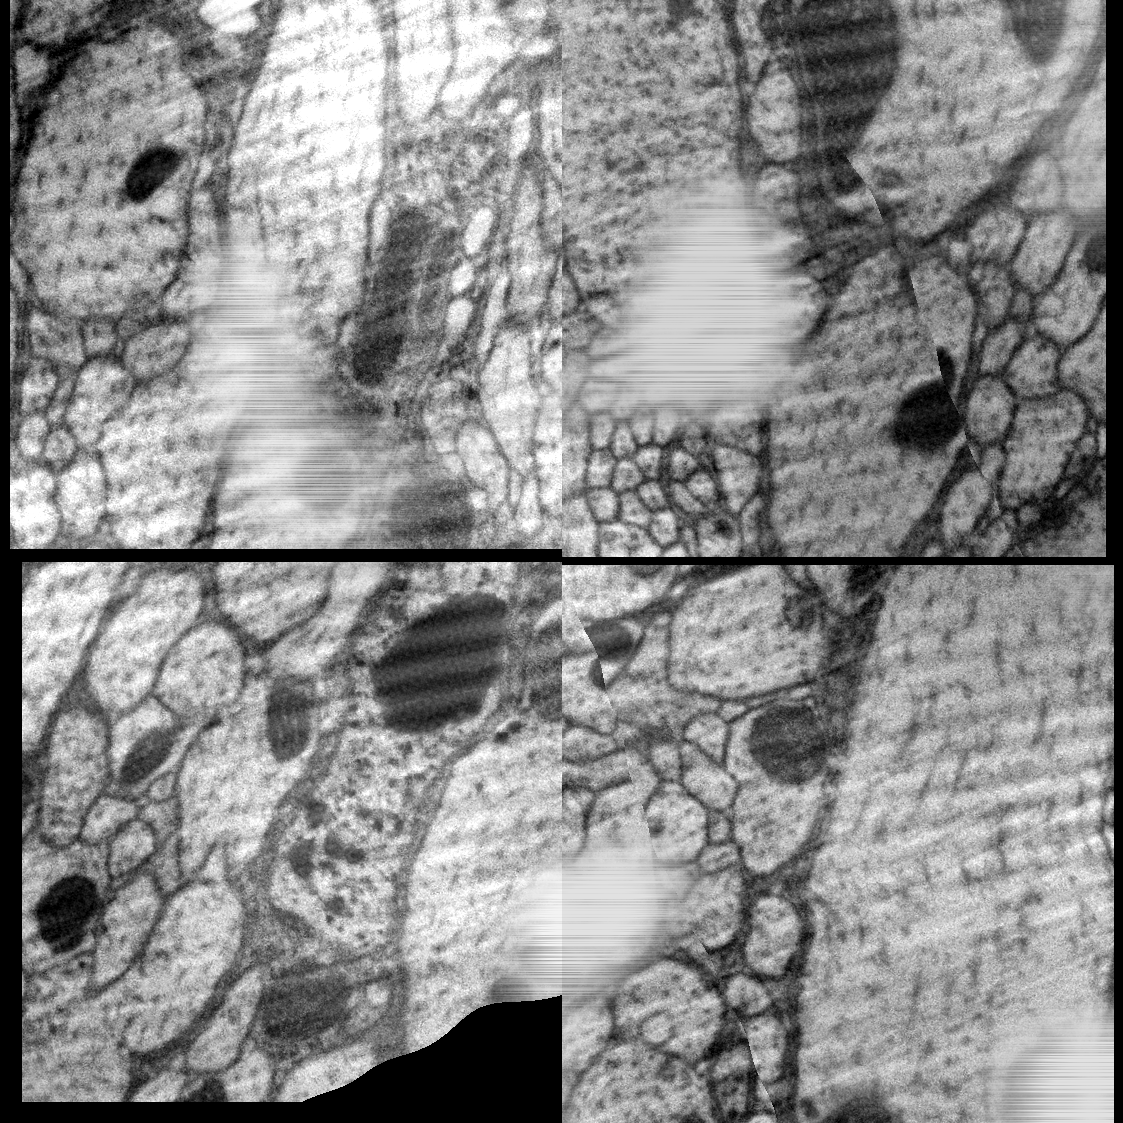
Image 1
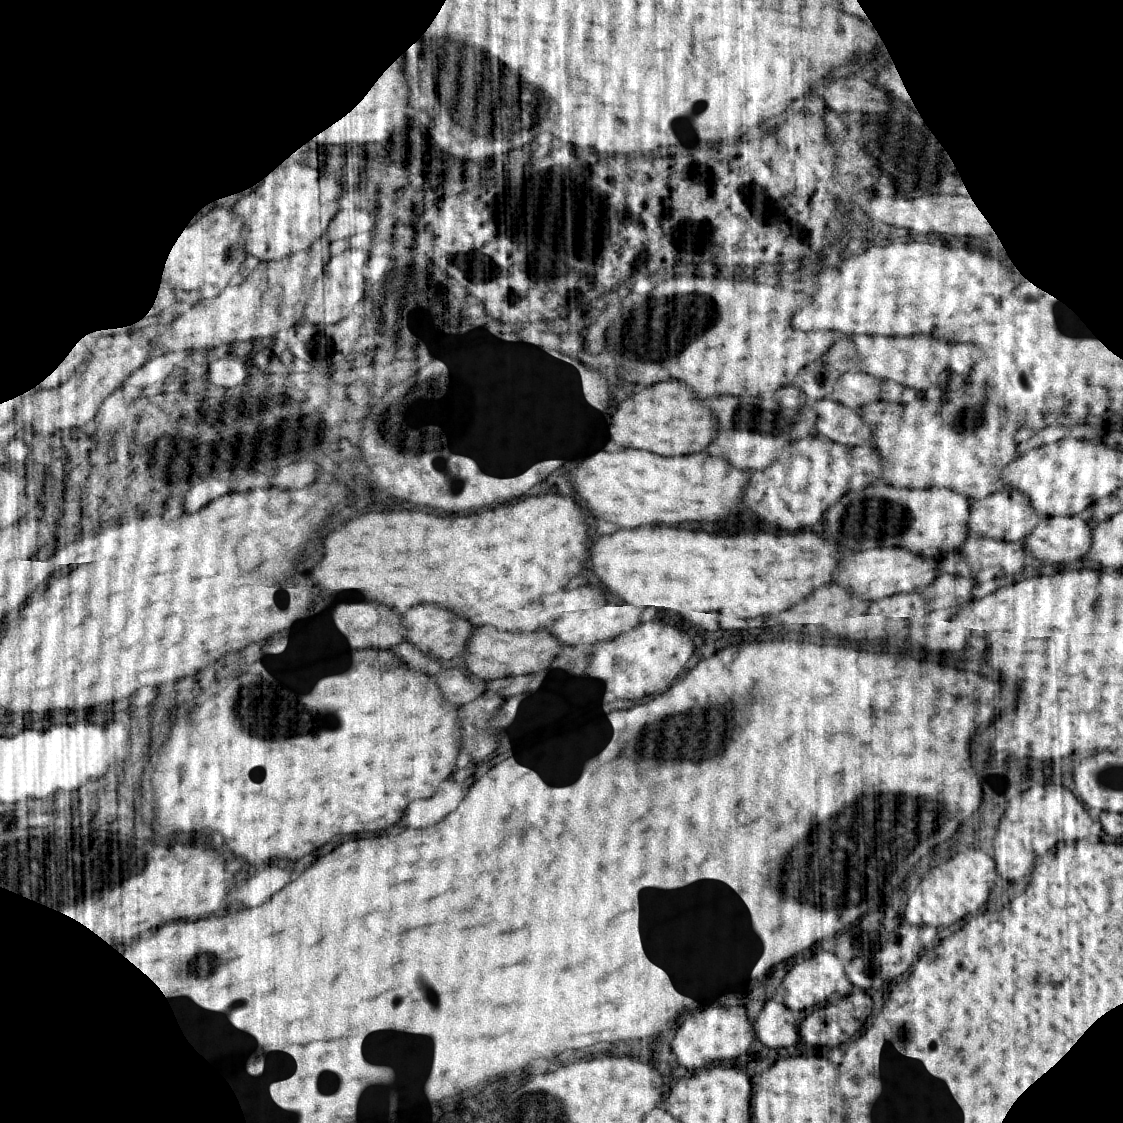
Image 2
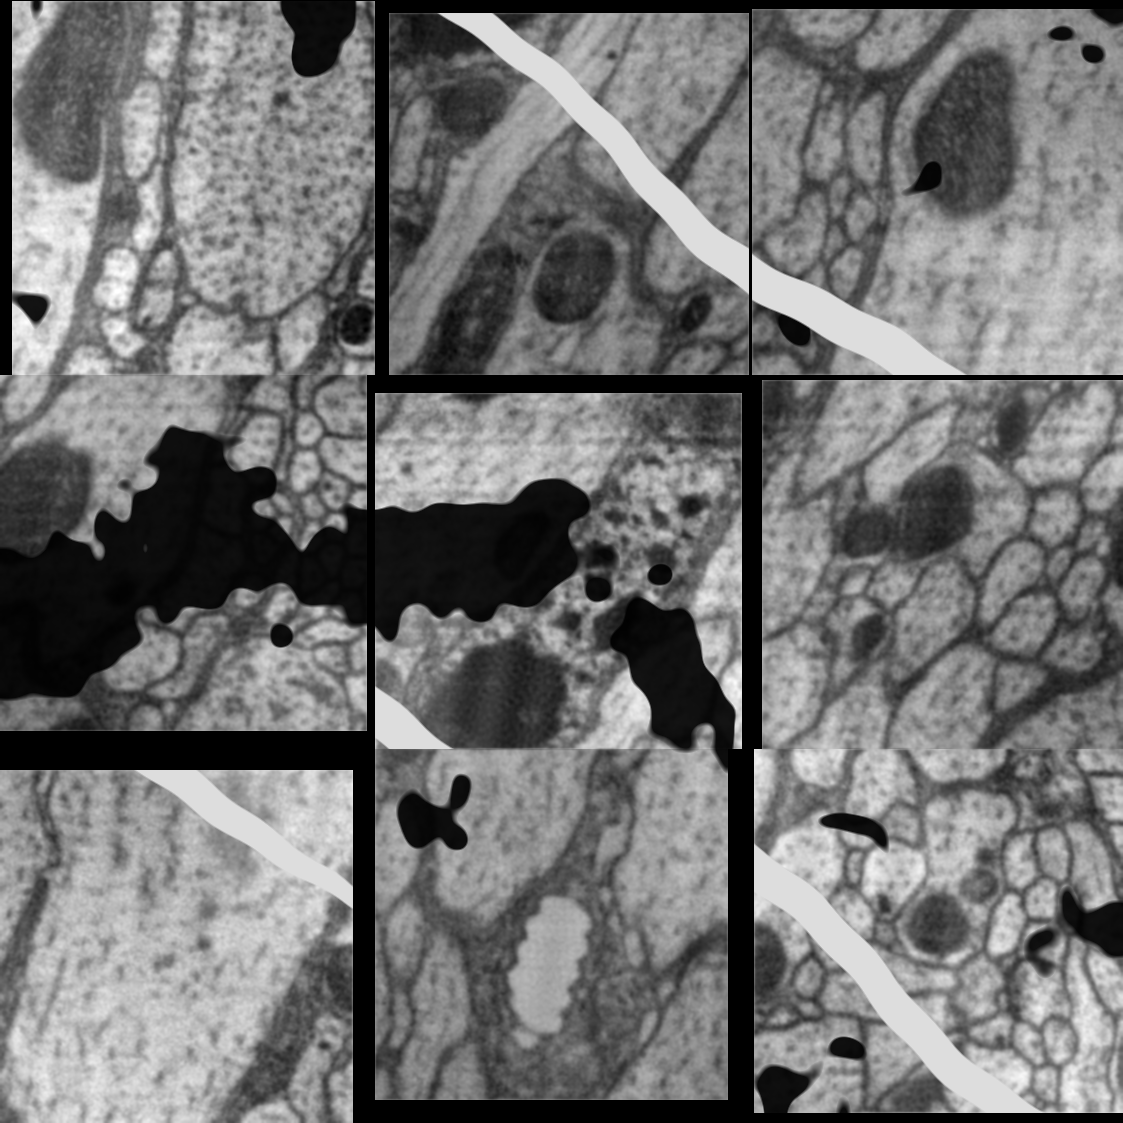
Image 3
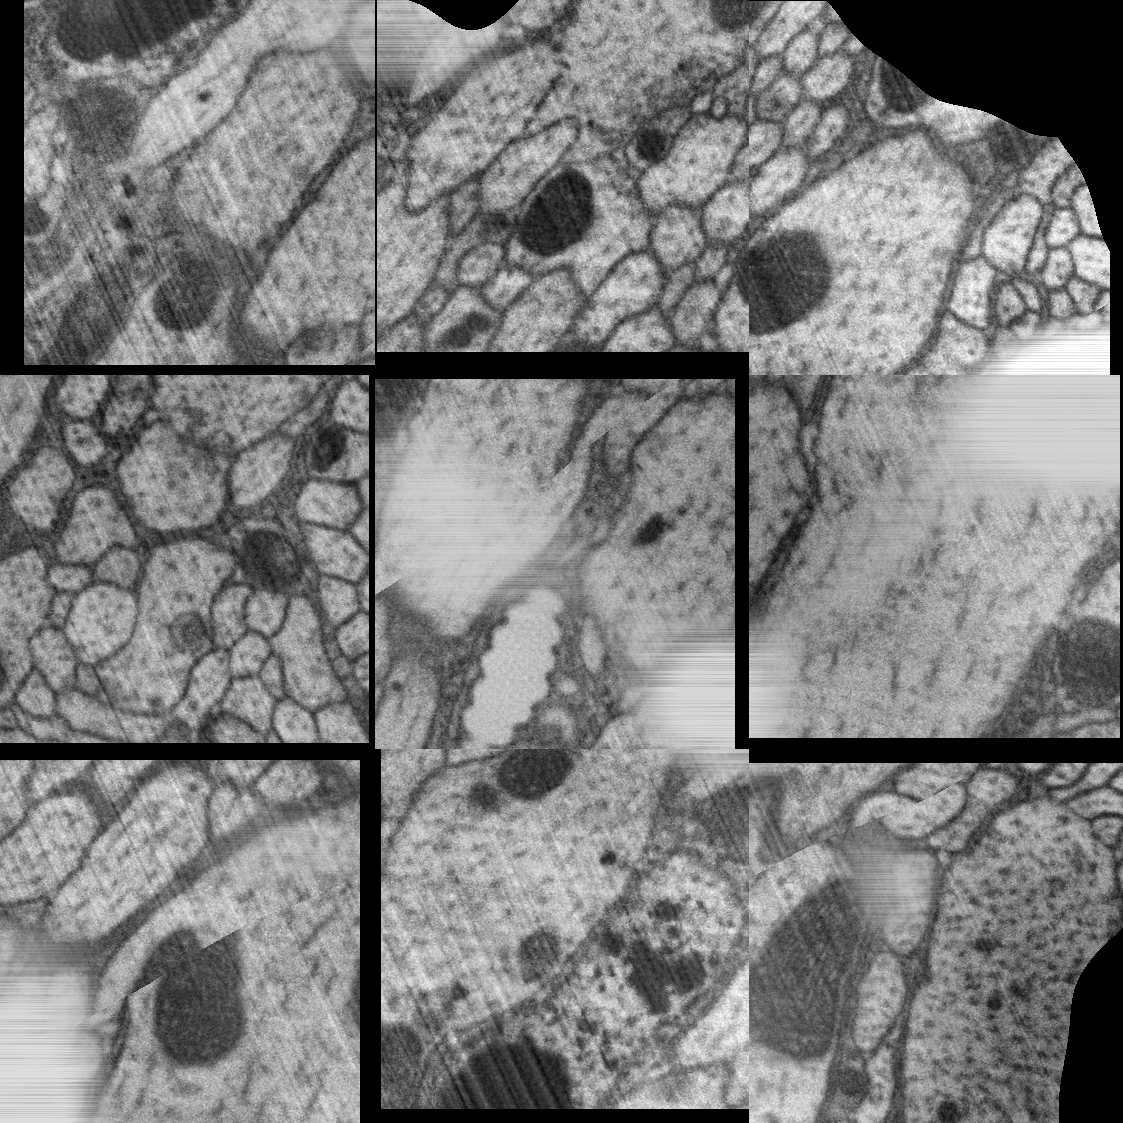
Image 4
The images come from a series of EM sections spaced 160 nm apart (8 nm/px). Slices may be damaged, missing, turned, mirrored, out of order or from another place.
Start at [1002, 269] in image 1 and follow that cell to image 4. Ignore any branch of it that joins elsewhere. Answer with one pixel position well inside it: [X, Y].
[696, 309]

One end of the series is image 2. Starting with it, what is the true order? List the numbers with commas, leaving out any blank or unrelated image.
2, 1, 4, 3

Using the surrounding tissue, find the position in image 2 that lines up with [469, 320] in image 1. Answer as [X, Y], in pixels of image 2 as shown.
[238, 364]

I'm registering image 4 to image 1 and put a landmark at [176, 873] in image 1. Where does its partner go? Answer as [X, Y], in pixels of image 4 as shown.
[434, 229]

